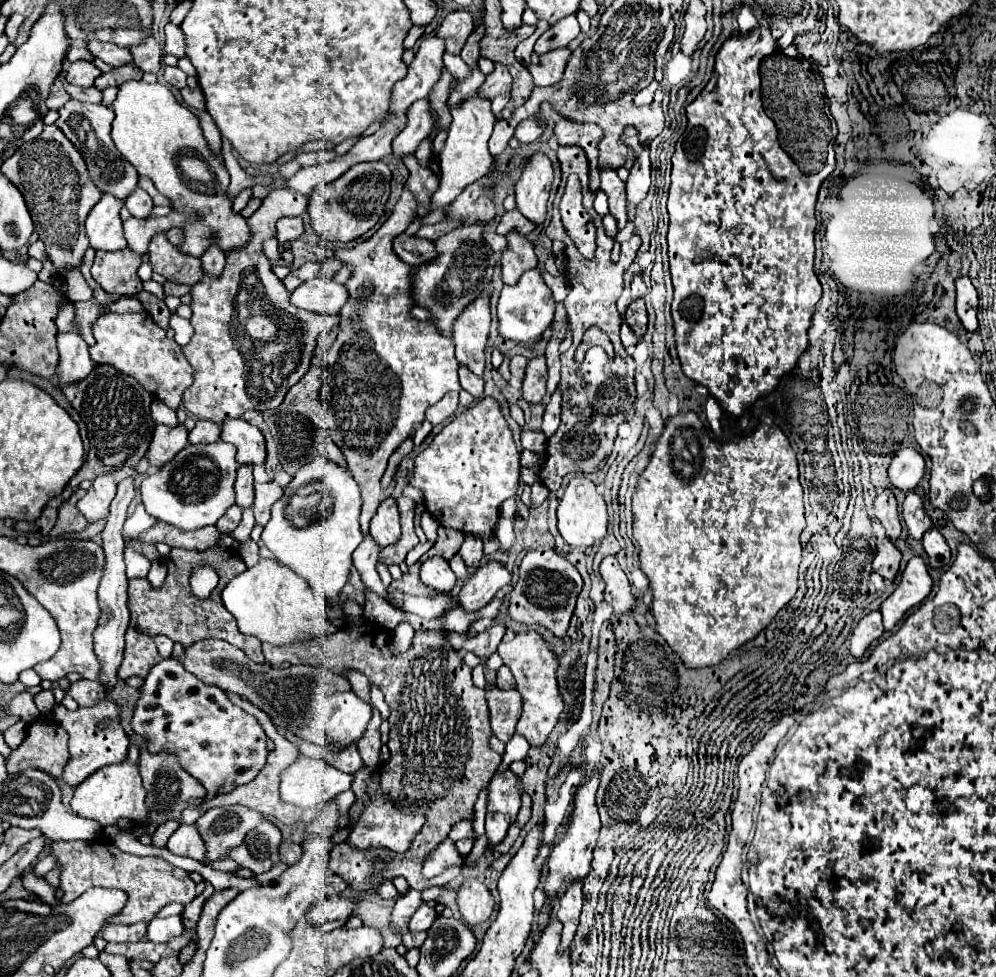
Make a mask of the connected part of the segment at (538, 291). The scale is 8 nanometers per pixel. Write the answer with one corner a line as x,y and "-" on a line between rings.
527,270
517,284
505,286
497,304
497,316
499,316
499,336
505,340
519,342
525,348
533,348
539,340
541,334
551,326
553,322
553,312
555,312
555,300
545,286
539,270

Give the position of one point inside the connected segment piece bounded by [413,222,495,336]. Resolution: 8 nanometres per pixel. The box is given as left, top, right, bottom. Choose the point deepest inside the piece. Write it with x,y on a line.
464,266

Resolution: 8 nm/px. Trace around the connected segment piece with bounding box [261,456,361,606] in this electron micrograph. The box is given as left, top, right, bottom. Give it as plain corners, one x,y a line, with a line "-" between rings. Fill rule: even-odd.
315,456
311,462
307,462
305,466
297,470
293,480
287,484
285,494
275,502
271,510
271,522
265,526
261,540
279,558
279,562
289,566
295,574
299,574
301,578
313,578
315,594
325,596
331,606
339,602
337,596
349,578
351,554
361,544
361,532
359,532
359,522
357,522
359,512
361,512
361,490
351,470
347,470
347,466
335,464
327,456
-
313,480
321,480
327,484
327,490
331,494
331,508
323,518
319,514
313,514
311,522
299,528
287,518
285,508
289,504
289,498
295,494
295,490

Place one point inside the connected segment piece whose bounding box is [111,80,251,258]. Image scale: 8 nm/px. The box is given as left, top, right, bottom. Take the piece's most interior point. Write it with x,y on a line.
163,140

